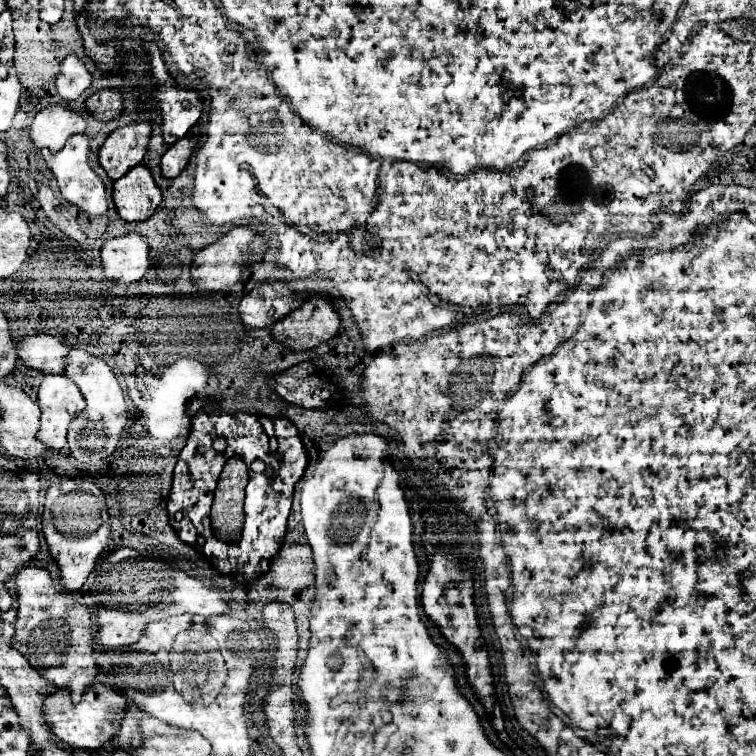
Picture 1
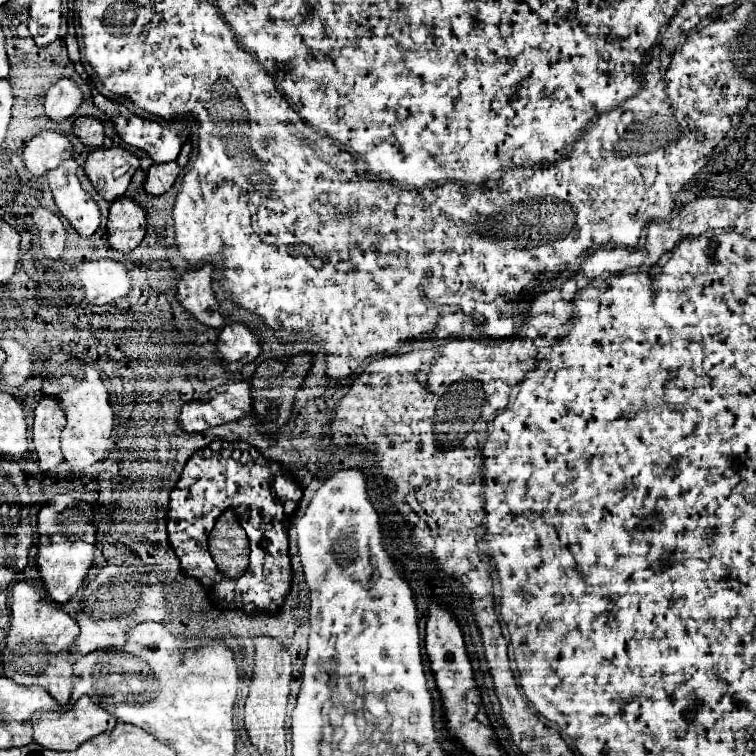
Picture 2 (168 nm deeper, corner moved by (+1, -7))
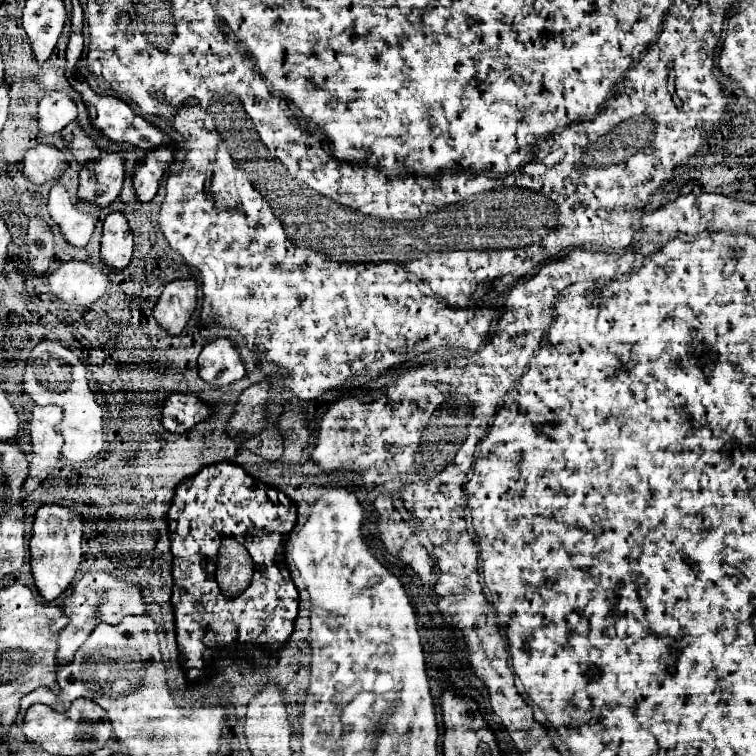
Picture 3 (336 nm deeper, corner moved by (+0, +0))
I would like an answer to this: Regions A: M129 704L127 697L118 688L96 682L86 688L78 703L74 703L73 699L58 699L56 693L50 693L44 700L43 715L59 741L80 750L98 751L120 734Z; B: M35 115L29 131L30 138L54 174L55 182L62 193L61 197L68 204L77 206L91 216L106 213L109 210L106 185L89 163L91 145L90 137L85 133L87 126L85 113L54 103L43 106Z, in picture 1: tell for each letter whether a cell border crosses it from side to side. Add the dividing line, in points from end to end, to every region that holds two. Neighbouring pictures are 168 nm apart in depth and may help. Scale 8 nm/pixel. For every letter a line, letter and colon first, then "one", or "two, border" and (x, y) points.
A: one
B: two, border (84, 133), (75, 132), (55, 151), (46, 147), (40, 150)

